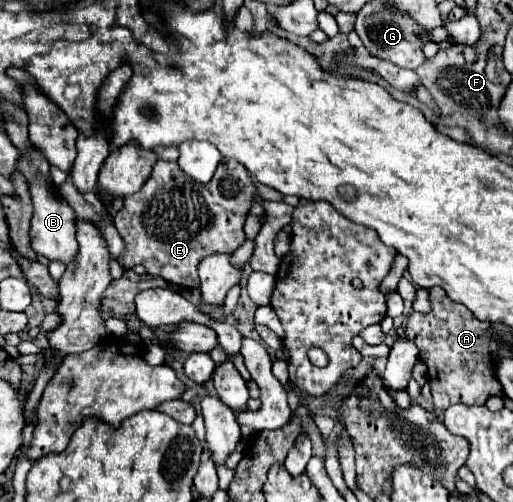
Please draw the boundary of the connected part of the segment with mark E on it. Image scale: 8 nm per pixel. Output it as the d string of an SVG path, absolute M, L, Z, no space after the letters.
M221 159L207 185L183 175L173 161L157 161L151 177L137 193L125 197L125 205L115 217L115 227L125 243L119 265L123 269L143 265L149 275L161 277L171 285L197 289L197 265L201 259L215 253L231 253L245 241L243 223L255 195L257 189L249 171L235 159Z

